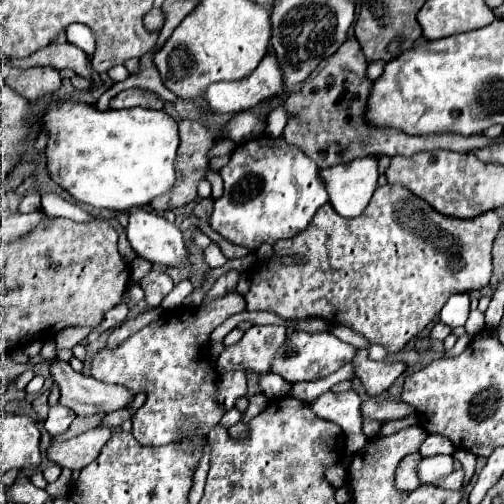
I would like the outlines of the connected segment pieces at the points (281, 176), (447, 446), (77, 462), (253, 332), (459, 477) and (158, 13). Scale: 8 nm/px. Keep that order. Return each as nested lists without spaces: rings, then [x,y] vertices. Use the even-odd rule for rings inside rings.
[[[265,134],[241,144],[233,152],[229,164],[221,168],[221,178],[225,184],[223,198],[215,200],[209,226],[225,240],[249,250],[293,238],[309,226],[315,210],[329,198],[319,166],[297,146]]]
[[[427,436],[427,440],[421,444],[419,448],[421,456],[423,458],[431,458],[431,456],[437,456],[437,454],[453,454],[455,452],[455,446],[447,440],[447,438],[441,438],[441,436]]]
[[[97,426],[71,440],[53,442],[47,448],[47,458],[59,464],[61,468],[83,470],[87,464],[91,464],[99,456],[103,444],[111,438],[111,434],[113,430],[109,426]]]
[[[253,326],[241,342],[235,346],[225,346],[219,354],[215,366],[217,372],[229,370],[255,370],[255,372],[269,372],[273,354],[285,342],[287,328],[285,326]]]
[[[463,470],[451,472],[451,474],[445,476],[443,480],[439,480],[435,486],[437,486],[437,488],[443,488],[443,490],[459,490],[459,488],[463,486]]]
[[[153,7],[153,10],[145,15],[144,22],[147,29],[151,30],[151,32],[161,29],[164,24],[164,17],[161,8],[157,9]]]

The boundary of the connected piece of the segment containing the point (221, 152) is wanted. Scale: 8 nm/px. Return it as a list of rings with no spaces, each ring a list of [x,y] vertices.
[[[223,138],[223,140],[221,140],[221,144],[219,144],[217,148],[213,148],[213,150],[211,150],[211,158],[213,158],[213,156],[227,156],[227,154],[231,154],[231,152],[235,150],[235,146],[237,146],[237,144],[235,144],[233,140]]]

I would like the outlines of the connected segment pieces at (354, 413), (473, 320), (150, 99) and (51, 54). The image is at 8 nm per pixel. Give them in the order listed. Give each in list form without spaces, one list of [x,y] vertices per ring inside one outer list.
[[[353,388],[341,394],[325,392],[309,406],[319,418],[335,422],[343,428],[347,452],[355,454],[367,442],[365,434],[361,434],[361,398]]]
[[[473,310],[465,322],[467,332],[481,332],[485,328],[485,316],[479,310]]]
[[[129,88],[119,92],[113,100],[111,100],[111,108],[121,110],[121,108],[153,108],[153,110],[163,110],[165,108],[165,100],[161,96],[157,96],[151,90],[143,90],[143,88]]]
[[[53,42],[49,46],[45,46],[45,50],[39,50],[37,54],[23,58],[23,60],[7,60],[5,64],[17,66],[17,68],[31,68],[31,66],[61,66],[61,68],[69,68],[73,70],[77,76],[85,78],[85,80],[93,80],[93,72],[89,66],[89,58],[87,54],[69,44],[69,42]]]

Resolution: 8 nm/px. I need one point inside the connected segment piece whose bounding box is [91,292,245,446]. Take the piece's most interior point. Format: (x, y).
(168, 360)

